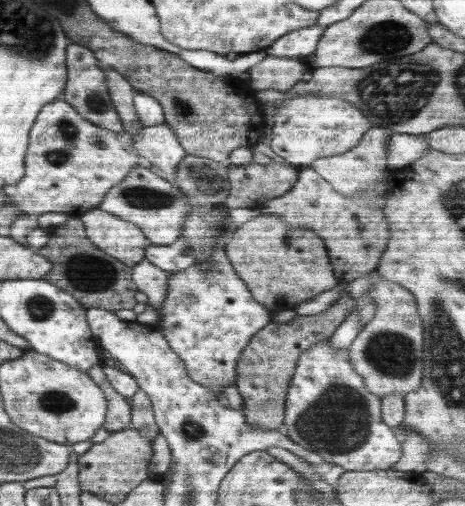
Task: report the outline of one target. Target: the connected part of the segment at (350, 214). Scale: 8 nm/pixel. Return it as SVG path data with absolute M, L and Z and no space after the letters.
M303 166L298 170L295 185L287 193L265 203L261 214L279 216L289 226L299 226L303 227L303 230L315 232L315 235L325 241L330 265L338 284L347 284L369 275L378 268L389 240L382 209L371 208L365 201L365 198L355 199L335 191L313 168Z

